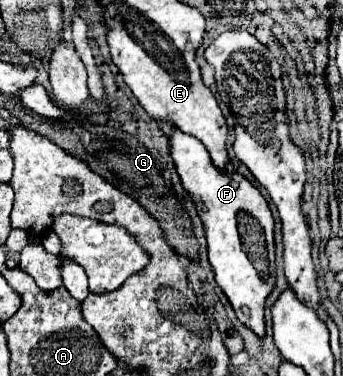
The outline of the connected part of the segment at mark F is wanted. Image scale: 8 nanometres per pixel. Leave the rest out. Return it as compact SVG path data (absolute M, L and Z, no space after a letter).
M173 129L171 137L171 157L177 165L177 173L183 181L183 187L193 195L193 201L197 205L197 211L203 219L205 225L205 235L207 235L207 243L209 243L209 261L211 267L215 271L215 279L217 285L223 289L223 293L227 295L237 319L247 325L257 337L265 337L265 301L269 297L269 293L273 291L273 279L263 277L257 273L255 265L249 261L247 253L241 247L241 237L239 237L239 213L249 213L261 227L267 239L267 251L269 251L269 261L275 259L275 245L273 245L273 215L271 209L267 205L267 201L263 199L263 195L259 193L257 187L253 187L245 177L241 177L239 173L221 173L217 167L213 167L213 161L207 153L207 149L203 149L203 145L187 135L181 133L179 129Z

